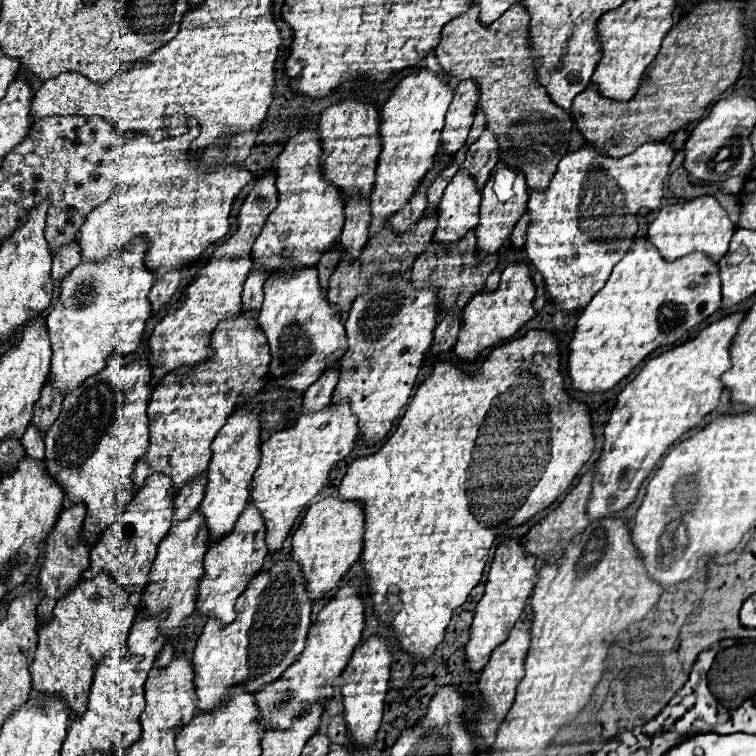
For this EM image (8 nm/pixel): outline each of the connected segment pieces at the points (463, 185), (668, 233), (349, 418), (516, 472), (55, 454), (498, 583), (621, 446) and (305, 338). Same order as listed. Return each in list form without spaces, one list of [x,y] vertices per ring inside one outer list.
[[[457,171],[439,203],[439,219],[433,239],[443,245],[453,245],[463,239],[463,235],[469,229],[475,229],[479,221],[479,203],[481,191],[473,177]]]
[[[699,197],[683,203],[665,205],[653,225],[649,225],[647,239],[657,247],[665,261],[677,261],[689,253],[701,251],[711,261],[719,261],[729,249],[729,241],[735,233],[735,225],[727,217],[727,211],[719,205],[715,197]]]
[[[343,401],[343,405],[325,407],[323,411],[301,415],[293,427],[273,433],[261,445],[261,463],[253,475],[249,499],[255,503],[257,511],[265,521],[265,543],[269,553],[283,549],[283,543],[291,527],[301,517],[309,501],[325,485],[329,485],[329,471],[341,459],[349,457],[349,453],[355,447],[355,439],[357,423],[347,401]]]
[[[529,331],[525,337],[519,337],[505,345],[495,347],[475,375],[463,373],[449,361],[435,363],[433,373],[427,377],[425,383],[419,385],[419,389],[415,391],[415,397],[407,405],[407,411],[397,425],[397,431],[391,433],[385,445],[373,455],[357,457],[339,485],[341,501],[359,501],[363,505],[365,545],[363,545],[361,561],[367,573],[367,587],[369,587],[369,595],[373,601],[373,613],[377,615],[379,623],[389,625],[395,631],[395,637],[401,643],[403,651],[423,657],[423,659],[433,657],[435,647],[445,637],[445,629],[451,621],[453,611],[467,601],[471,589],[481,581],[485,563],[489,559],[489,549],[495,545],[495,541],[507,533],[505,531],[507,527],[519,527],[527,523],[529,519],[533,519],[533,515],[537,515],[539,511],[555,503],[557,497],[569,489],[575,475],[581,471],[583,463],[591,457],[593,445],[595,441],[593,441],[589,409],[583,403],[573,401],[565,393],[565,383],[559,373],[559,347],[557,347],[557,339],[551,333]]]
[[[135,361],[121,371],[105,377],[105,369],[93,377],[89,377],[79,389],[65,395],[61,415],[55,425],[45,435],[45,469],[55,483],[61,485],[65,497],[71,503],[83,503],[87,507],[87,517],[83,521],[83,537],[81,541],[93,545],[99,535],[117,521],[119,507],[115,495],[119,491],[129,491],[133,487],[133,471],[135,463],[149,445],[149,425],[147,425],[147,405],[151,399],[151,369],[145,361]]]
[[[507,541],[497,547],[495,559],[491,563],[489,579],[485,583],[485,595],[475,607],[475,617],[471,623],[471,637],[465,645],[465,657],[467,657],[467,669],[471,673],[471,679],[481,673],[481,669],[487,665],[489,655],[495,647],[499,647],[515,621],[519,619],[527,597],[533,591],[533,579],[535,579],[535,557],[523,557],[523,545],[519,541]]]
[[[743,313],[727,315],[705,327],[695,339],[673,347],[659,357],[647,359],[637,377],[621,391],[617,405],[605,425],[605,445],[591,481],[587,515],[605,519],[629,507],[641,483],[651,475],[667,449],[689,429],[699,427],[721,397],[721,375],[731,367],[729,347]]]
[[[285,267],[285,269],[273,273],[271,279],[265,281],[265,301],[259,311],[257,323],[269,341],[269,351],[271,351],[269,369],[271,369],[275,385],[283,387],[295,395],[305,395],[305,391],[323,375],[323,371],[331,369],[331,365],[335,365],[347,351],[345,327],[343,327],[341,317],[337,315],[335,307],[331,303],[327,303],[327,299],[323,297],[323,291],[319,287],[317,269]]]

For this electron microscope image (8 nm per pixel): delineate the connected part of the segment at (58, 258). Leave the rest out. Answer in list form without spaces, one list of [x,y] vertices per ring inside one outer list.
[[[77,241],[59,249],[59,253],[53,255],[53,267],[51,267],[51,281],[55,287],[61,287],[63,279],[81,263],[79,257],[79,245]]]

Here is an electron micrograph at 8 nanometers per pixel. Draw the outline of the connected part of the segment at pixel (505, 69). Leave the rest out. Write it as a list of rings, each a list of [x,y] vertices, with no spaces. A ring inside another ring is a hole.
[[[471,5],[469,11],[465,11],[461,17],[449,21],[443,27],[441,43],[435,49],[435,55],[439,59],[439,65],[443,67],[443,75],[455,77],[459,81],[473,79],[477,83],[477,87],[479,87],[477,109],[481,109],[485,113],[485,127],[489,131],[493,131],[497,137],[499,157],[501,157],[503,165],[513,171],[521,171],[525,175],[529,193],[547,189],[549,181],[555,175],[559,161],[567,155],[573,121],[567,111],[563,111],[553,101],[549,101],[547,91],[539,85],[539,81],[535,77],[533,61],[531,61],[531,47],[529,47],[529,13],[525,11],[525,7],[513,5],[491,27],[485,27],[479,23],[479,9],[475,9],[475,5]]]

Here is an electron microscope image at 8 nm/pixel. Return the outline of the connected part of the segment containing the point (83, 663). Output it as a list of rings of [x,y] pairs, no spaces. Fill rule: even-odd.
[[[99,573],[95,579],[79,581],[73,591],[57,601],[51,621],[39,627],[37,653],[29,667],[31,687],[39,693],[61,697],[71,719],[83,715],[95,667],[115,649],[127,653],[127,635],[135,615],[137,607],[131,605],[129,593],[111,581],[109,573]]]

